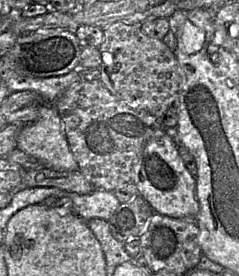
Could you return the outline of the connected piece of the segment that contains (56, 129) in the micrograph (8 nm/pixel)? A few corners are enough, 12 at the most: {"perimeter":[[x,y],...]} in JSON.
{"perimeter":[[55,105],[21,127],[17,148],[55,171],[79,170]]}

